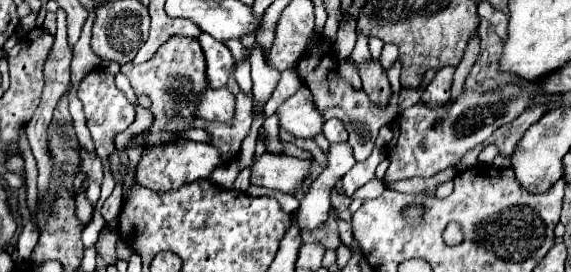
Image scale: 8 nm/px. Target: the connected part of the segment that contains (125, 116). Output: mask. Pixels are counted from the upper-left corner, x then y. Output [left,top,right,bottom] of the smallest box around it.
[79,67,135,249]

